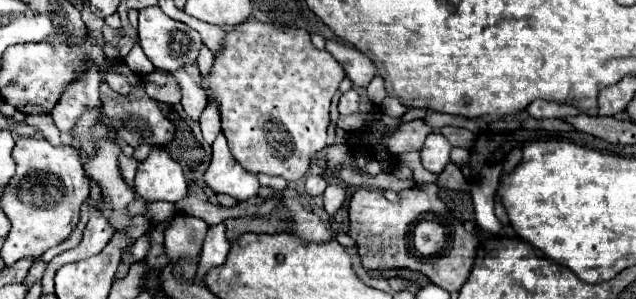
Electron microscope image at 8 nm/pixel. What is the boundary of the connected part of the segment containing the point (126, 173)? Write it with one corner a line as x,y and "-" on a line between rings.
121,154
121,156
119,156
119,166
121,166
121,174
123,174
125,182
127,182
129,186
133,186
133,178
135,178
135,172
137,172
137,166
139,166
139,160

